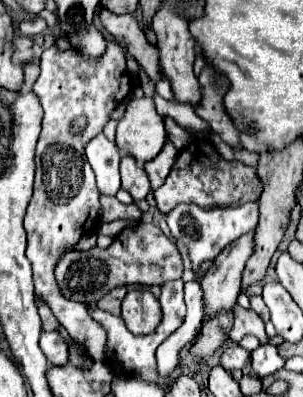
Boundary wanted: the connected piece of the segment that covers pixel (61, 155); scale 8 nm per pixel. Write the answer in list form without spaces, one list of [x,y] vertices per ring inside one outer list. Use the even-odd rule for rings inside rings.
[[[109,42],[105,56],[97,64],[79,58],[73,50],[59,52],[55,46],[41,56],[41,76],[37,78],[33,92],[43,106],[43,130],[35,152],[35,186],[33,198],[25,214],[27,230],[27,258],[33,266],[35,294],[43,296],[51,312],[65,326],[71,338],[81,342],[93,360],[99,360],[105,346],[105,332],[89,320],[87,308],[79,302],[65,300],[53,278],[57,262],[75,248],[87,230],[93,228],[95,218],[99,222],[99,190],[95,186],[95,174],[85,158],[85,144],[103,132],[109,122],[109,114],[129,94],[131,78],[125,66],[125,52],[119,44]],[[75,116],[87,116],[87,128],[81,136],[69,136],[69,124]]]

